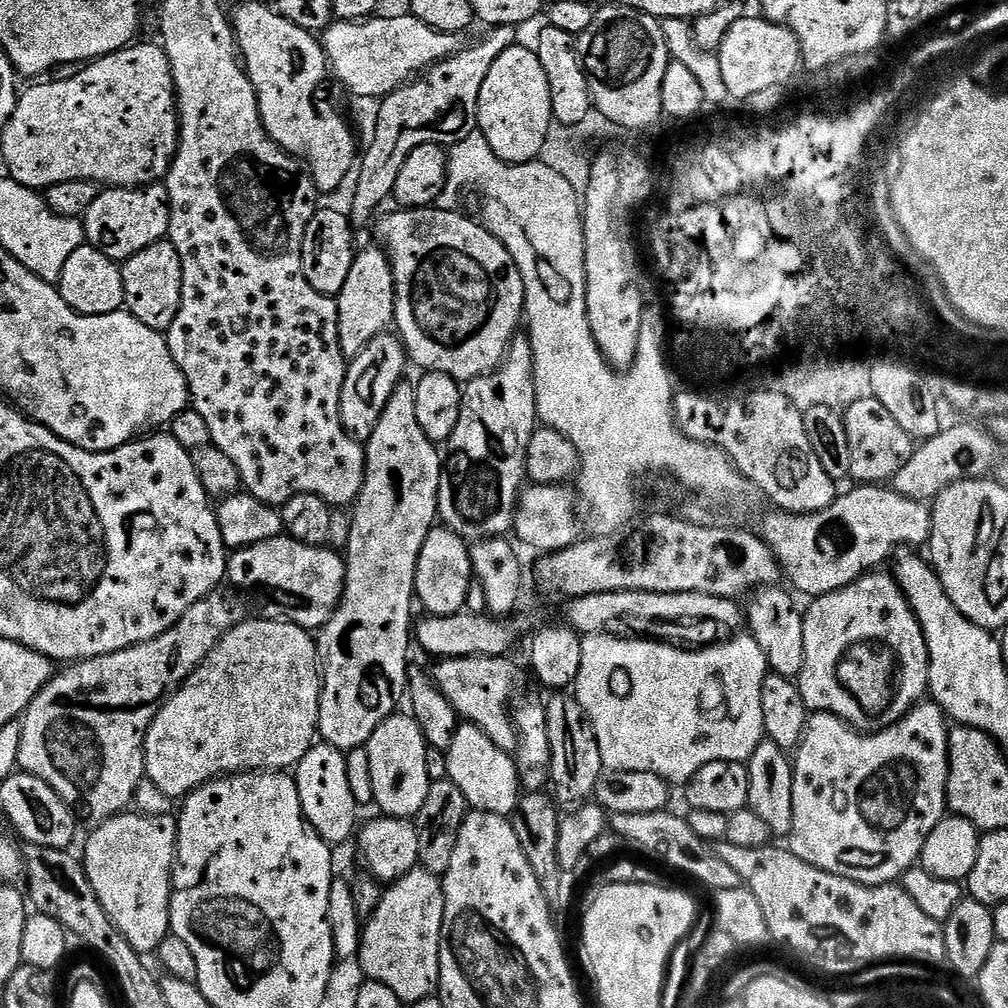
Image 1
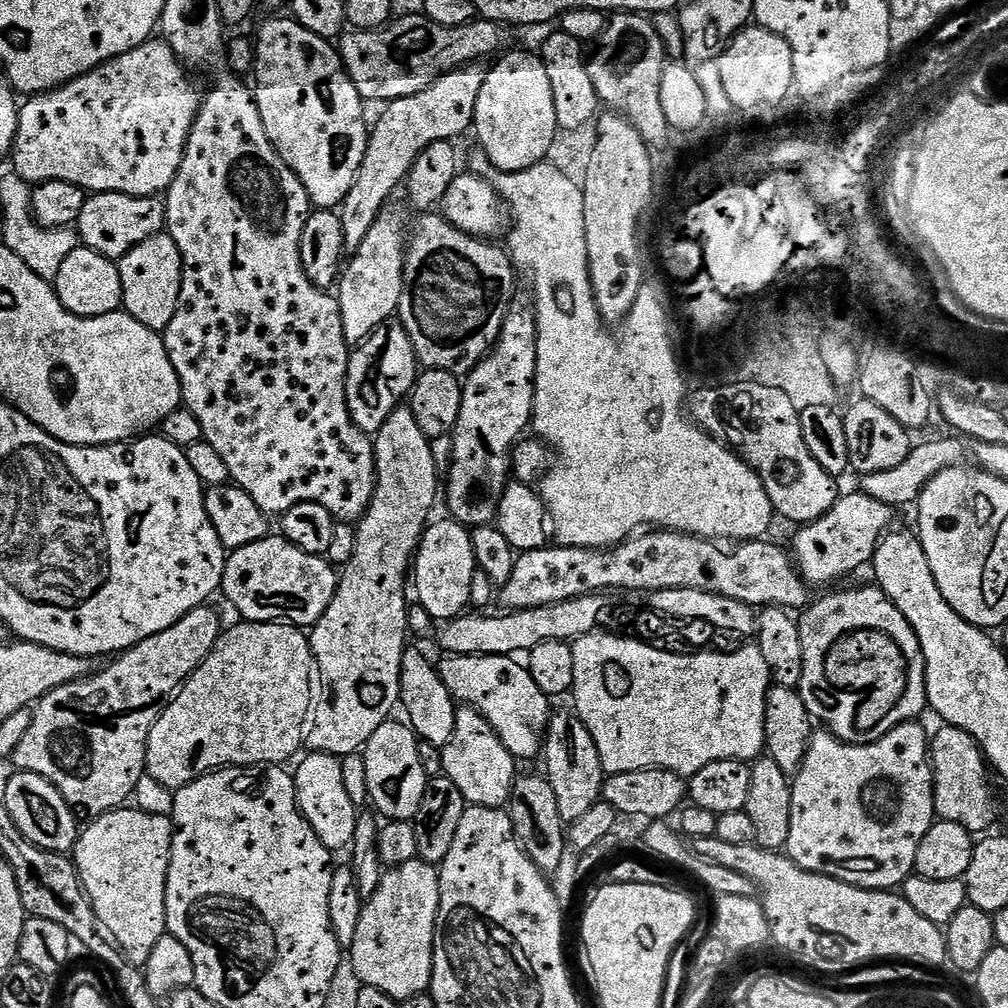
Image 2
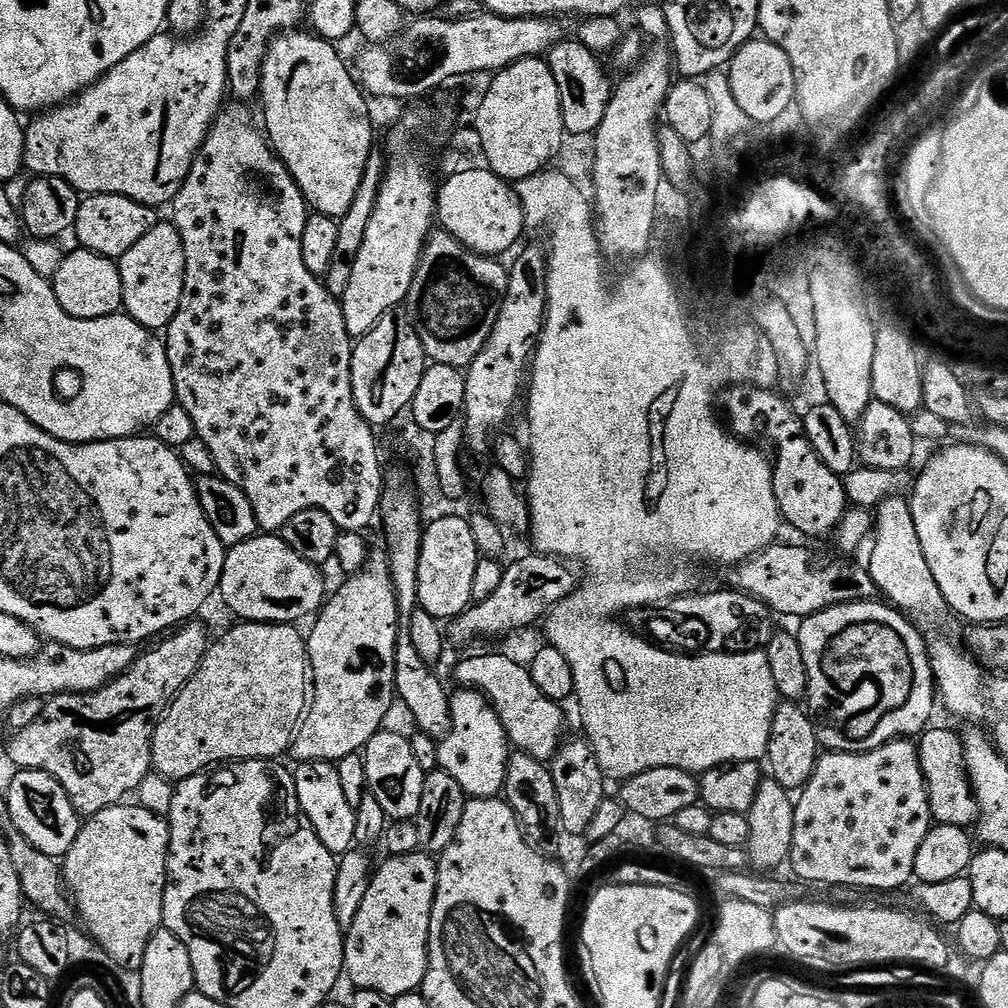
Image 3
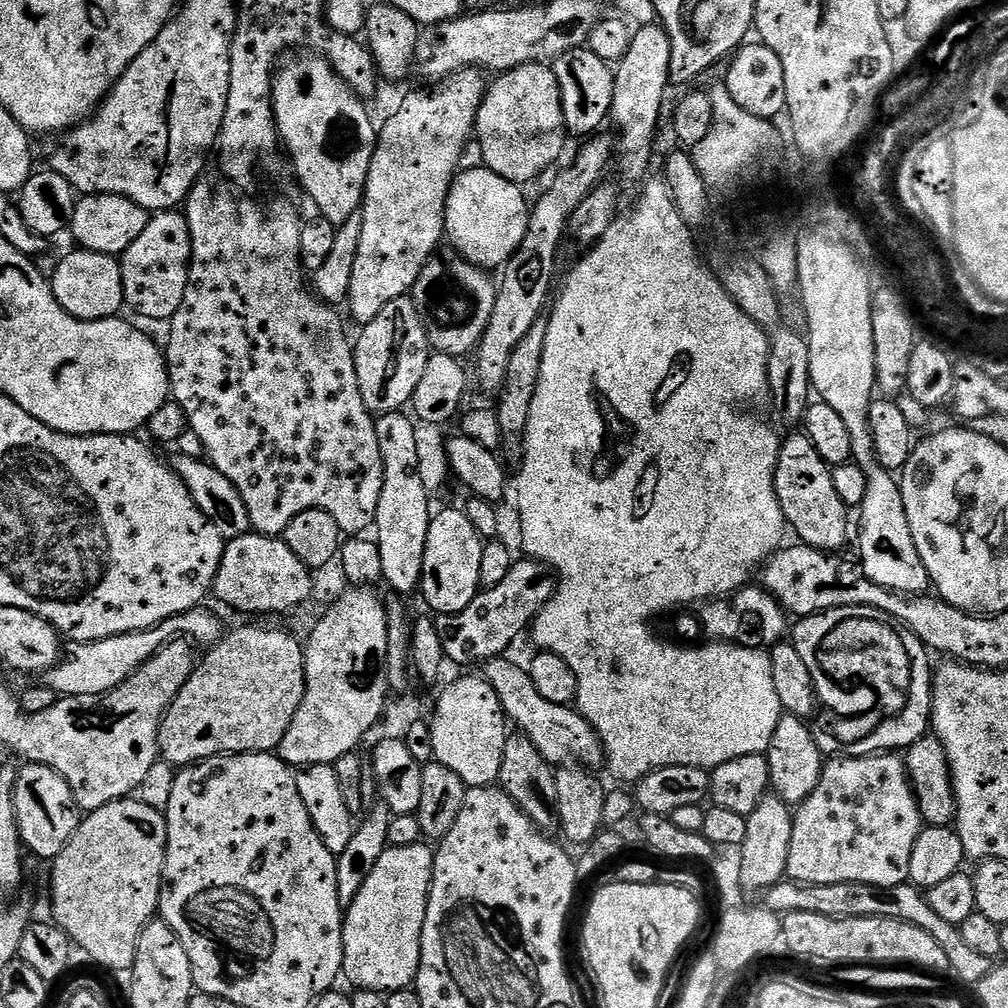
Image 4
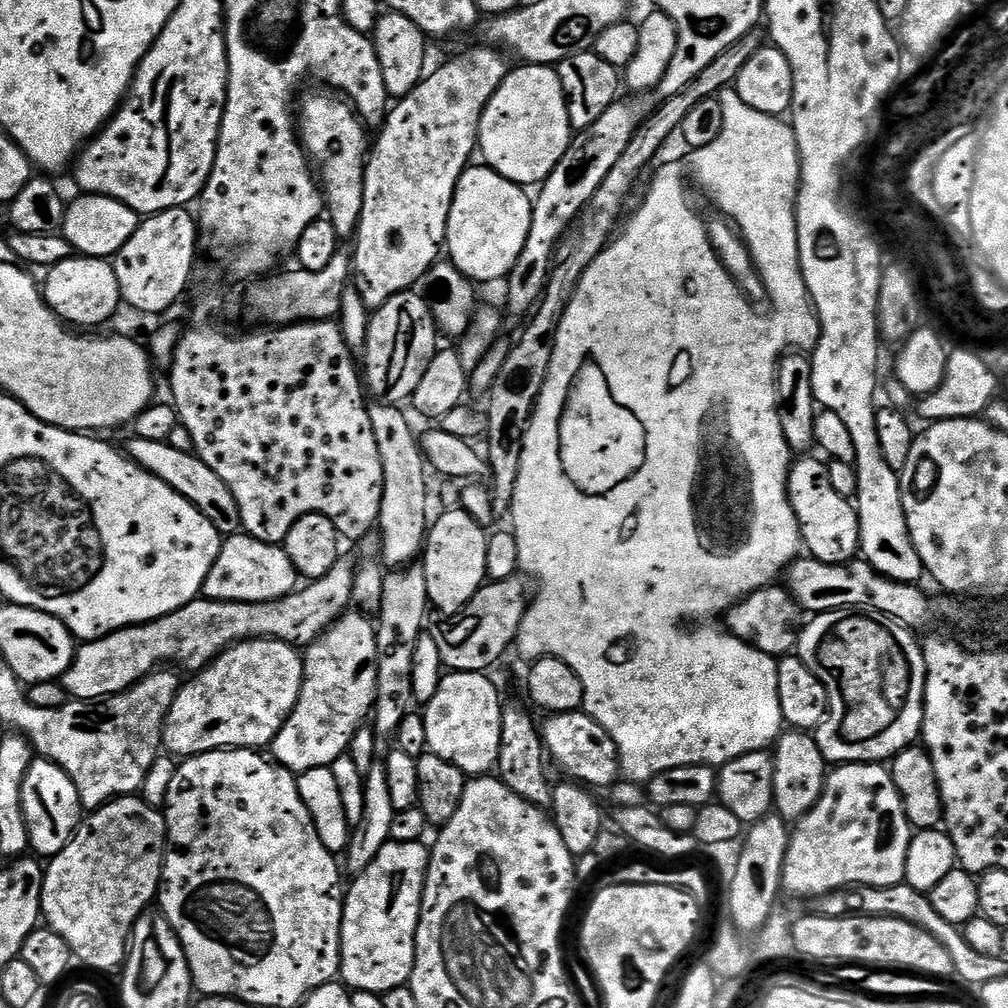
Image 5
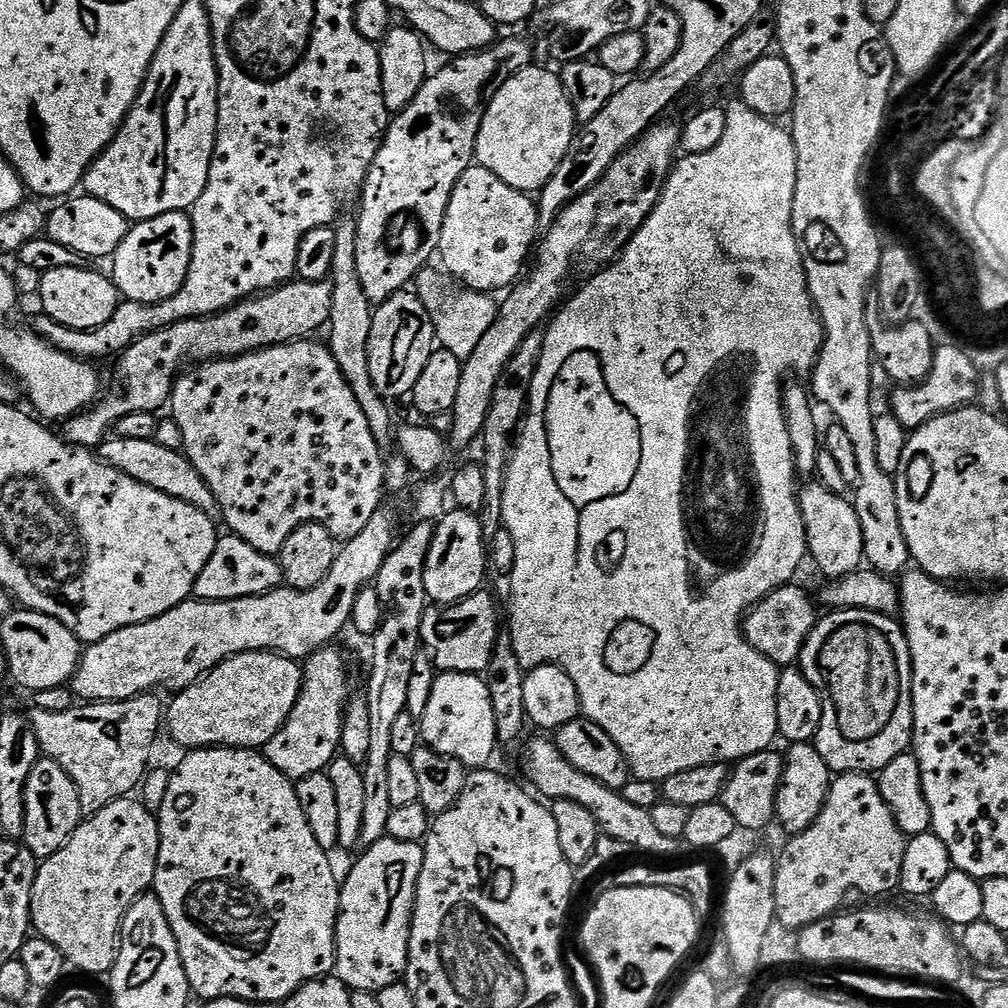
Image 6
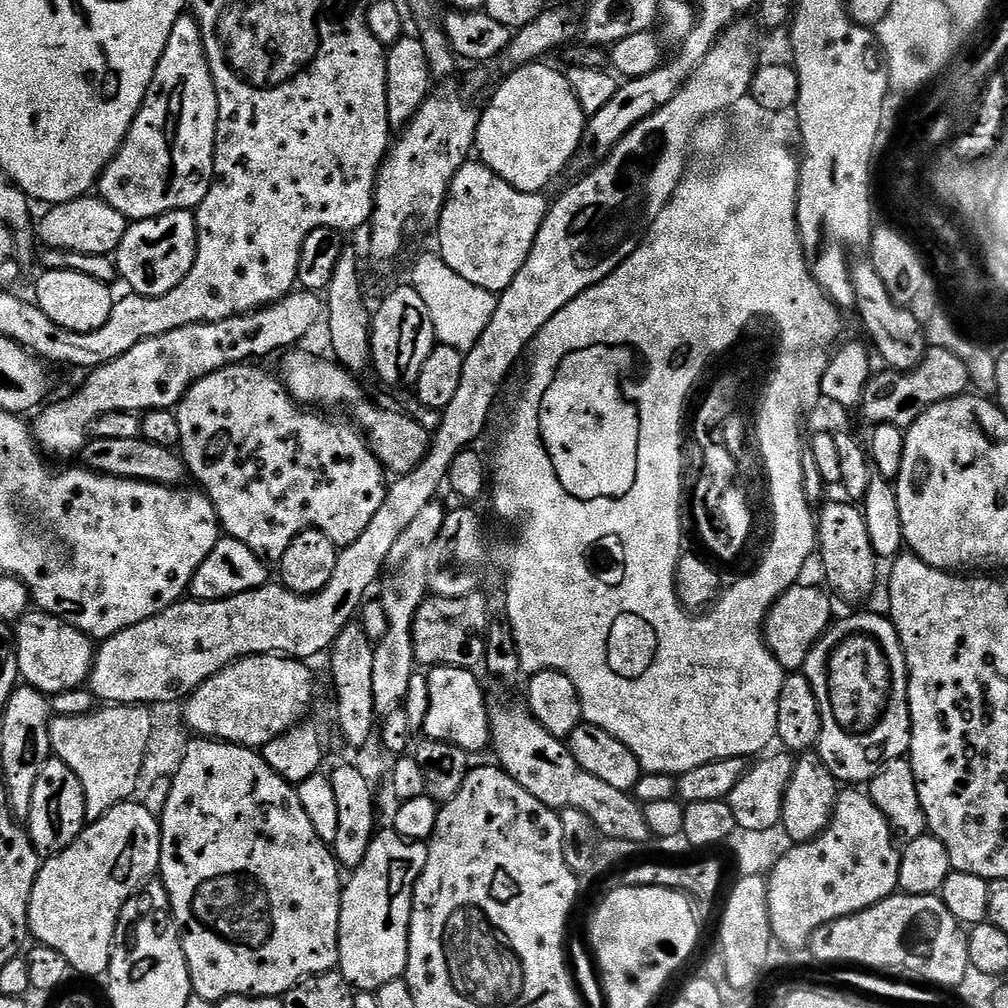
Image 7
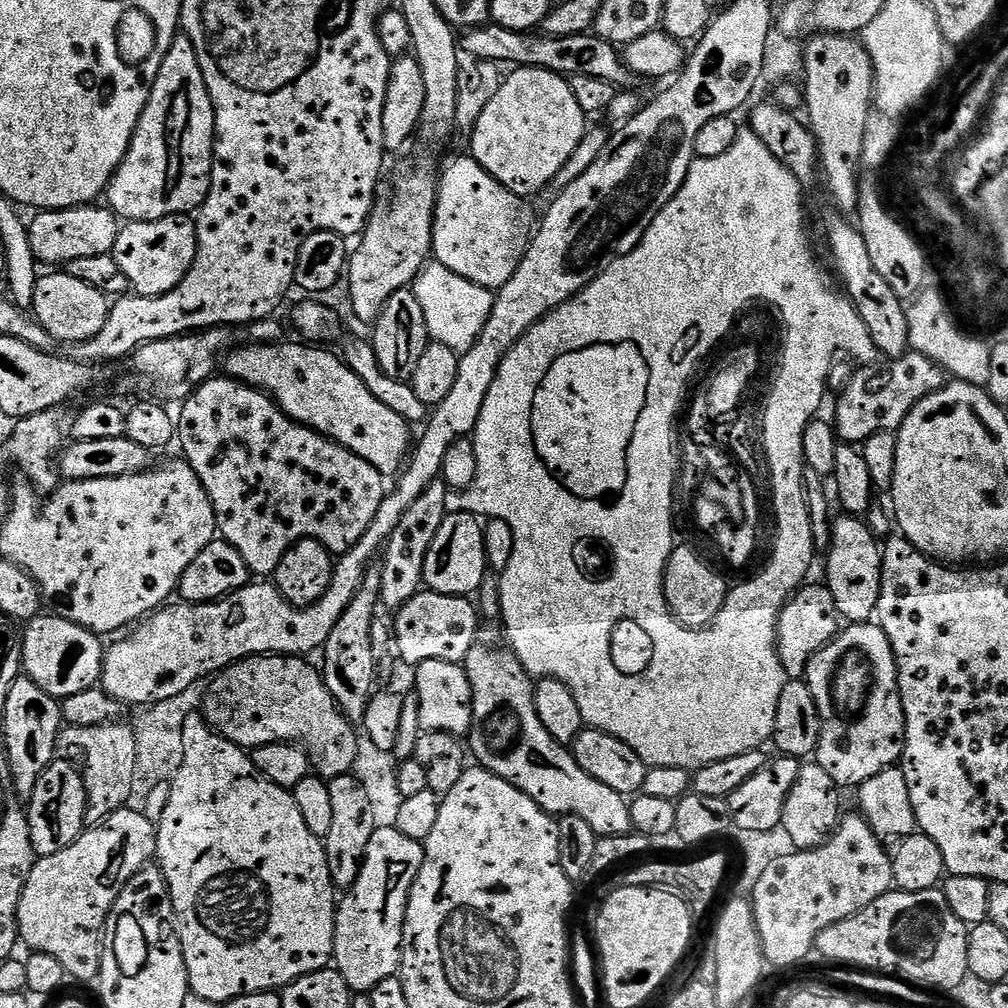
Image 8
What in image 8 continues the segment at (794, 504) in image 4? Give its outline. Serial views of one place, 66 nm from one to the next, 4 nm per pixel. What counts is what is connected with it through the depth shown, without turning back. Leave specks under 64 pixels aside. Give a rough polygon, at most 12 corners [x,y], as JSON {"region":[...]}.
{"region":[[863,519],[832,520],[826,586],[845,621],[875,617],[882,548]]}

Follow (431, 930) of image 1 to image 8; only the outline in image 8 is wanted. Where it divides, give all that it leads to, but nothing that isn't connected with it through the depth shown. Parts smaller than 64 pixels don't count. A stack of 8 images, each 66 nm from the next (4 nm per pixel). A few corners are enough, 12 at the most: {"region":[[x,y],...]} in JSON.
{"region":[[377,828],[336,910],[353,993],[399,973],[423,843]]}

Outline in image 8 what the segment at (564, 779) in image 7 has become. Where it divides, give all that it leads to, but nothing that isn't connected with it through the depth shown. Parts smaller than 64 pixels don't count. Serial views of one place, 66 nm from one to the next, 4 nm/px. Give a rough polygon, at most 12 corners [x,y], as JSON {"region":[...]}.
{"region":[[474,647],[475,763],[597,838],[633,835],[629,797],[542,726],[515,652]]}

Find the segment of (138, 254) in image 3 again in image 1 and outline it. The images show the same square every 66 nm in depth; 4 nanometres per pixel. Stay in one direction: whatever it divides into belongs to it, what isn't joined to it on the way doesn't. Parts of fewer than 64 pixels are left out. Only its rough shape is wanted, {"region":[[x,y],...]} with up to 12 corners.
{"region":[[165,238],[123,261],[124,308],[167,333],[182,262]]}

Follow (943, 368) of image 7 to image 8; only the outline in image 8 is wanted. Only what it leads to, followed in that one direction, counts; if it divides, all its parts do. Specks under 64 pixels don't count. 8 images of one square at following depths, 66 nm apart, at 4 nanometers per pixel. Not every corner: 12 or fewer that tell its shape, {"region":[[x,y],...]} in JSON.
{"region":[[911,350],[857,367],[837,395],[836,435],[896,432],[945,383]]}

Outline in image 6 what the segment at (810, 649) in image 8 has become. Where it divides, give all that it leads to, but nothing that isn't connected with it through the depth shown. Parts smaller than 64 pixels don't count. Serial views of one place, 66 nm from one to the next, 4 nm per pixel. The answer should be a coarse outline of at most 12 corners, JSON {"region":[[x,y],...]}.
{"region":[[790,583],[747,613],[744,637],[792,666],[818,619],[817,601]]}

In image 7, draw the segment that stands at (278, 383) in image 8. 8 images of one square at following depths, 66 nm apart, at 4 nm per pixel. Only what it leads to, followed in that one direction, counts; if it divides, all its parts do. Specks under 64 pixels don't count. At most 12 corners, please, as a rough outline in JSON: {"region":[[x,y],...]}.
{"region":[[285,351],[278,371],[297,404],[357,403],[369,448],[401,477],[420,465],[430,432],[411,415],[360,400],[335,359]]}

